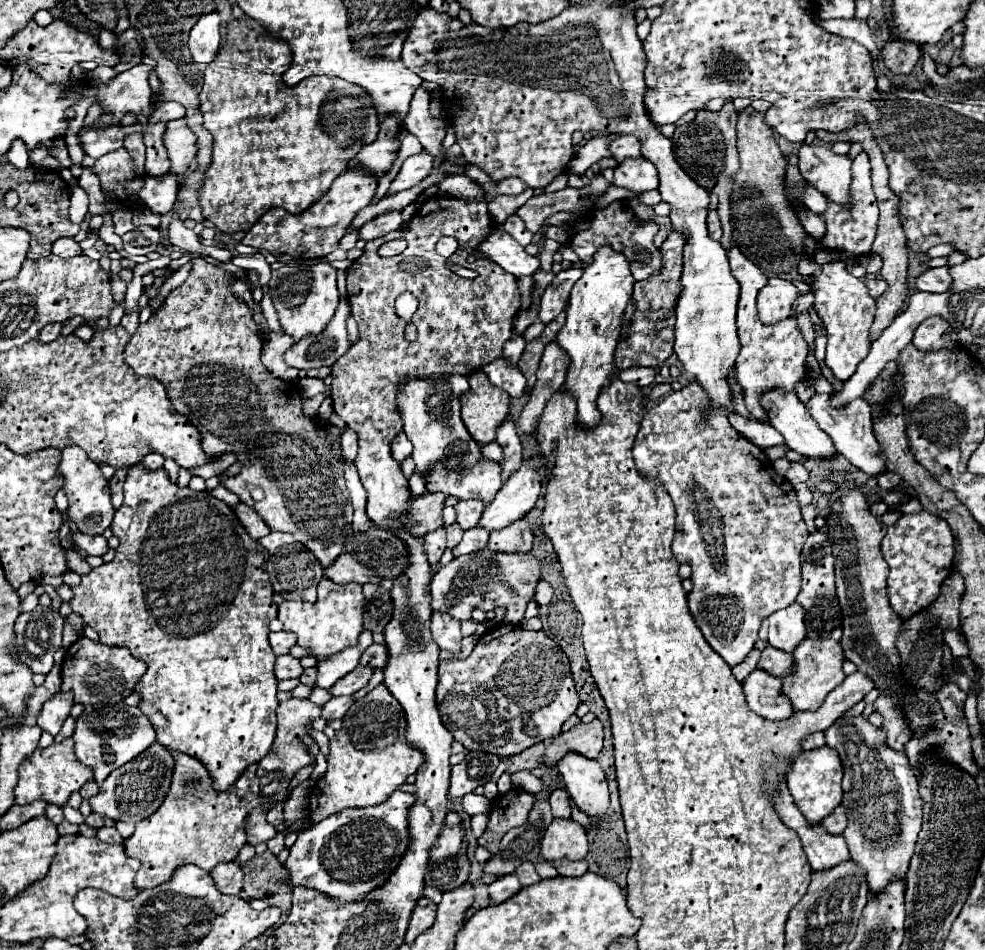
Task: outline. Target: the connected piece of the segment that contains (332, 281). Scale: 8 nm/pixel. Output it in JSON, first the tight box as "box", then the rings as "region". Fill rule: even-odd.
{"box":[268,262,340,342],"region":[[[316,262],[298,270],[290,270],[290,266],[280,266],[278,270],[274,268],[268,286],[270,286],[268,294],[274,302],[282,328],[296,342],[304,336],[320,334],[332,320],[340,300],[336,288],[336,270],[328,262]]]}

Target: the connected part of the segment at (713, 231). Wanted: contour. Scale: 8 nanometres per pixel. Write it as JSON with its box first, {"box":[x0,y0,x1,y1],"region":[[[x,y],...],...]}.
{"box":[708,210,722,240],"region":[[[710,210],[710,214],[708,214],[708,232],[710,232],[710,238],[714,238],[714,240],[722,238],[722,226],[720,226],[720,218],[718,218],[716,210]]]}

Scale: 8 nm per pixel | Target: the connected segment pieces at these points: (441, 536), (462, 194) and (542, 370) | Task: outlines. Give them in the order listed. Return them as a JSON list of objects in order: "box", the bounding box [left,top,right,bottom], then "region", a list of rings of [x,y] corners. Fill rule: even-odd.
[{"box":[424,528,446,566],"region":[[[438,528],[434,532],[428,532],[424,536],[424,546],[426,546],[426,554],[428,554],[428,560],[432,566],[436,566],[446,550],[446,532],[444,528]]]},{"box":[438,176,480,202],"region":[[[446,176],[438,184],[438,194],[448,194],[454,198],[480,202],[480,186],[468,176]]]},{"box":[516,342,568,432],"region":[[[550,342],[546,346],[542,360],[540,360],[540,366],[538,366],[538,382],[530,394],[528,404],[524,406],[524,410],[516,422],[522,432],[534,430],[538,416],[544,410],[544,404],[550,400],[550,396],[554,392],[558,392],[562,388],[562,380],[566,380],[566,372],[568,372],[566,366],[564,368],[556,366],[562,356],[566,356],[566,352],[562,352],[562,348],[558,348],[556,342]]]}]

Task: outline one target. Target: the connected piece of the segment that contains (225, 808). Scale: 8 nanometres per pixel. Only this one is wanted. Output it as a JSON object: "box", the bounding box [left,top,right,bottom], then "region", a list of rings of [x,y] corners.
{"box":[124,752,266,890],"region":[[[176,752],[174,758],[174,778],[164,804],[152,816],[142,820],[136,826],[136,832],[124,840],[126,854],[142,862],[134,880],[138,890],[148,890],[166,880],[172,880],[174,870],[182,864],[196,864],[210,872],[220,862],[236,860],[240,848],[246,844],[244,820],[248,812],[252,808],[264,806],[260,790],[266,782],[256,776],[256,766],[248,766],[248,772],[242,774],[226,792],[216,792],[202,762]]]}

